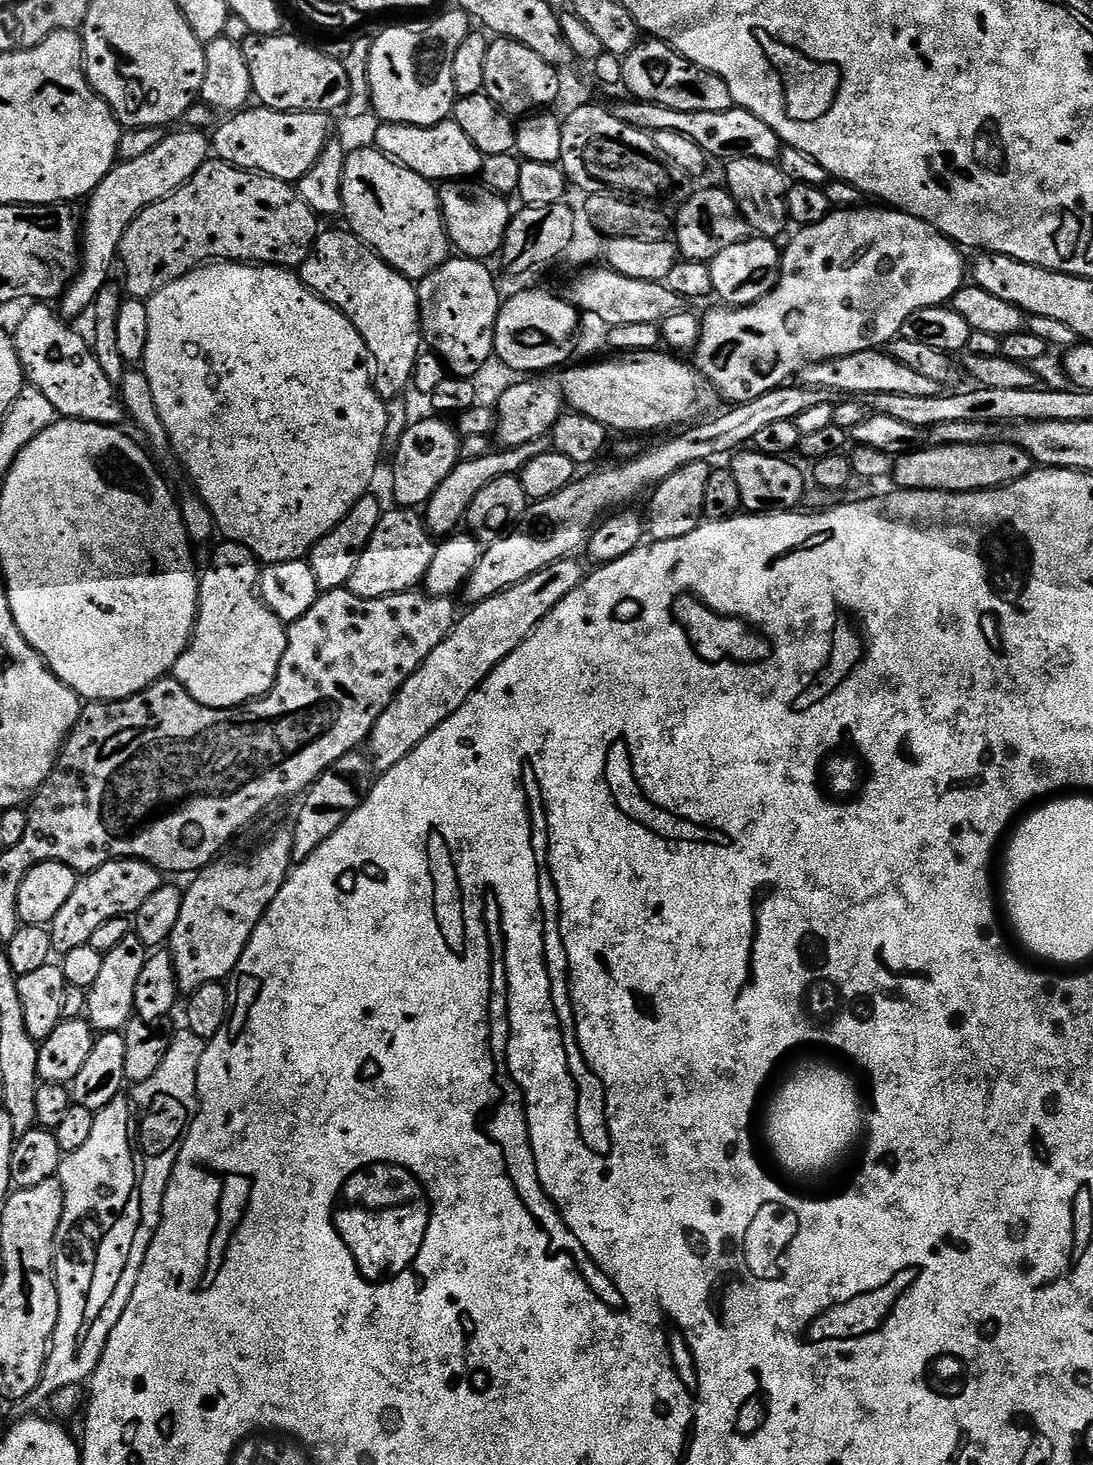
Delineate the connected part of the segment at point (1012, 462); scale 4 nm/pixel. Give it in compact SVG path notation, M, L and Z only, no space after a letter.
M1011 442L996 443L920 446L915 451L895 457L891 479L896 480L897 489L910 492L987 492L1013 484L1033 471L1034 462L1026 450Z

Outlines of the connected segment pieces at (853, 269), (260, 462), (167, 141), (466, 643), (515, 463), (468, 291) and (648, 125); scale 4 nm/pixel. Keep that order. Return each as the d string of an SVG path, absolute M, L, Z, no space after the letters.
M857 206L854 208L841 208L829 212L822 222L810 224L799 229L800 232L785 247L780 261L780 280L776 283L776 289L767 296L758 301L757 304L751 304L745 308L734 308L731 306L716 306L713 312L708 312L702 316L700 325L700 340L694 349L694 367L709 385L724 400L729 400L729 405L748 404L751 400L762 398L767 392L772 392L775 388L783 388L789 383L791 378L799 377L804 369L812 364L817 364L823 360L833 360L846 354L858 354L869 350L880 350L892 343L900 336L902 326L910 314L914 314L923 308L939 308L947 305L952 297L956 295L957 290L965 287L966 284L966 260L964 264L965 253L948 237L943 236L937 228L930 226L925 220L919 220L910 215L909 212L902 212L899 208L891 206L876 206L880 208L864 208Z
M209 262L158 290L146 307L148 341L144 344L142 370L150 382L150 390L154 390L154 402L158 405L158 414L162 414L175 459L184 463L189 478L196 483L195 491L210 510L219 535L225 541L246 546L265 565L305 559L313 546L331 528L338 526L361 496L369 491L368 483L380 464L380 451L388 432L389 405L376 393L374 376L366 363L369 355L362 334L358 334L351 320L334 305L308 289L295 271L275 266Z
M183 130L184 132L169 131L164 137L164 141L150 154L143 158L134 158L117 163L110 174L106 174L103 182L92 191L92 195L87 197L88 213L82 216L82 267L77 271L73 281L68 285L63 297L64 303L63 315L68 318L80 316L84 311L91 309L95 305L98 294L109 283L108 271L118 260L120 243L126 234L128 227L134 222L134 218L143 208L150 207L151 204L157 204L160 200L166 199L172 193L177 192L181 186L192 177L196 171L210 159L210 140L203 131Z
M569 558L554 562L546 570L526 578L520 584L515 584L513 588L508 588L497 596L491 596L489 600L469 607L467 609L469 612L465 616L463 613L457 619L452 633L427 656L423 666L396 691L390 706L372 728L372 735L367 741L366 748L377 769L387 770L402 762L402 758L410 755L439 724L446 722L471 698L476 687L552 613L554 606L558 606L558 602L562 602L566 594L570 594L584 581L586 568L583 568L578 561L579 559Z
M537 442L526 446L518 446L517 448L493 450L486 458L477 458L475 462L460 460L456 465L456 469L441 482L438 490L434 490L434 494L428 500L426 523L429 532L436 538L452 536L465 523L468 507L472 505L479 492L486 490L486 486L490 486L490 482L494 482L498 478L516 476L526 466L526 462L538 458L538 454L545 451L545 445Z
M449 258L418 284L423 339L453 376L475 377L475 372L482 371L484 363L494 356L494 334L502 295L488 266L479 260Z
M636 100L632 104L624 104L618 108L620 119L630 126L641 128L643 132L655 134L662 130L670 130L674 134L686 134L698 146L702 146L704 153L713 161L737 160L738 158L754 158L762 162L779 161L782 151L780 135L762 118L750 114L750 110L733 107L730 110L698 110L687 112L686 110L674 110L661 104L651 104L649 100Z

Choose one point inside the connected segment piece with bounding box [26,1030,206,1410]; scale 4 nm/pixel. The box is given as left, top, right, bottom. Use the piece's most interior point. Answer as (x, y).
(114, 1185)

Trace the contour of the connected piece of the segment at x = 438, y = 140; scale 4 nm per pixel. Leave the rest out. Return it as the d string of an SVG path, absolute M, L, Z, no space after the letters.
M454 122L435 124L429 128L413 124L381 123L376 132L375 147L396 163L414 170L422 178L433 182L464 182L467 176L479 177L484 164L483 154L462 134Z

